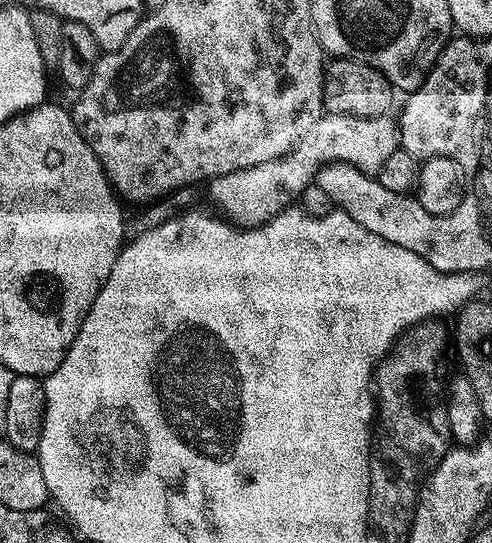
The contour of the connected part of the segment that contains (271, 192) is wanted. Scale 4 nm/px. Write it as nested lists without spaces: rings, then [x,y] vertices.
[[[335,113],[323,115],[302,133],[290,152],[256,167],[244,167],[235,173],[211,177],[210,197],[221,216],[242,231],[261,229],[280,214],[287,212],[290,197],[301,198],[317,178],[319,168],[332,161],[343,161],[361,173],[377,175],[380,167],[400,147],[400,125],[393,116],[349,117]]]

